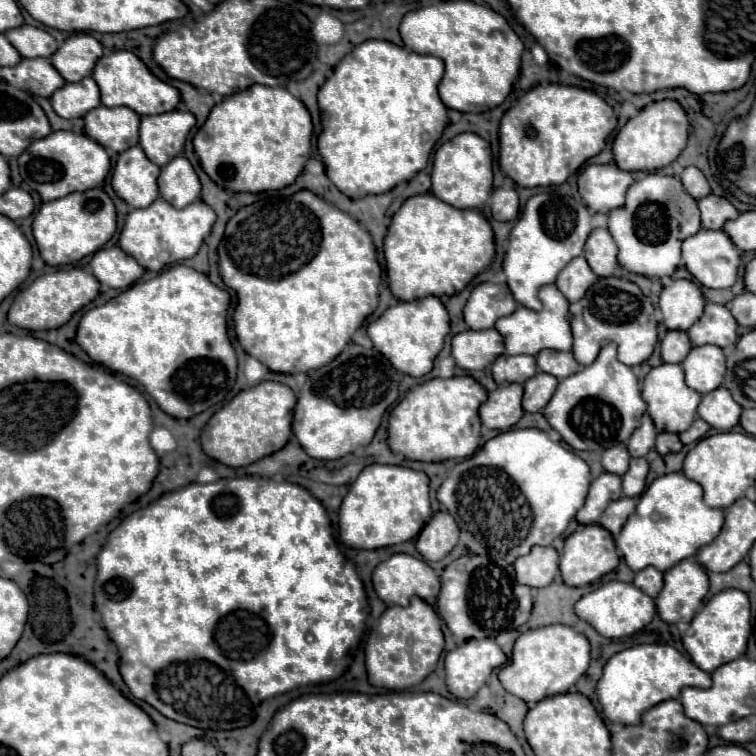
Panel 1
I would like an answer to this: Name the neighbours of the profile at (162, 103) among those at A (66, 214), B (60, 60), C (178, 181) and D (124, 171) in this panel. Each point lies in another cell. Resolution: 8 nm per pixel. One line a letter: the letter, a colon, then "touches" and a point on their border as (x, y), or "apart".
A: apart
B: touches (96, 63)
C: apart
D: apart

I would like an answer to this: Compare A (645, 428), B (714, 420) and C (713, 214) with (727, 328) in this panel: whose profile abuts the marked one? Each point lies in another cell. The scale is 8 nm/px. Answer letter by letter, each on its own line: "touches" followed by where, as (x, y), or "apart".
A: apart
B: apart
C: apart

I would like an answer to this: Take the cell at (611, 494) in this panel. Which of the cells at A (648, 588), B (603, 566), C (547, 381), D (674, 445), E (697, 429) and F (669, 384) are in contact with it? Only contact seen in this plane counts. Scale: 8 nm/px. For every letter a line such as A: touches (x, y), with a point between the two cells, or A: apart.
A: apart
B: touches (588, 523)
C: apart
D: apart
E: apart
F: apart

